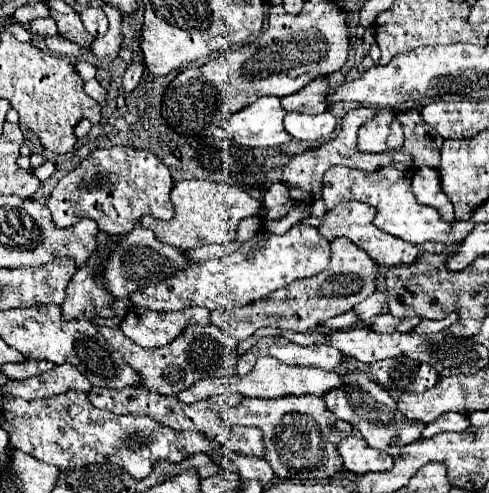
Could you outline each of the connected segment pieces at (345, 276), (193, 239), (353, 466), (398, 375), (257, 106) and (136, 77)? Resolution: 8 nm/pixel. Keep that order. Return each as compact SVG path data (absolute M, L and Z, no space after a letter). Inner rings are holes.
M338 238L330 244L330 264L324 272L310 280L298 280L278 292L272 292L262 304L252 304L250 308L236 308L232 312L214 310L210 320L222 328L222 332L230 334L236 340L246 340L252 336L258 328L274 326L274 328L286 328L294 332L308 330L312 326L324 324L328 318L334 318L338 314L344 314L354 304L362 302L376 290L380 266L370 260L370 256L360 250L356 244L352 244L346 238Z
M202 179L182 180L176 182L170 194L170 200L176 208L172 220L156 220L152 216L144 216L140 222L156 232L156 236L176 248L190 250L206 244L226 244L236 238L236 230L240 220L254 216L258 208L262 208L262 202L252 198L248 192L244 192L238 186L230 186L226 182L206 182Z
M350 436L338 444L338 452L344 458L344 468L354 474L368 472L386 472L392 468L392 456L380 450L374 450L366 440Z
M390 358L374 362L370 366L370 372L394 400L398 400L402 392L424 392L438 380L438 372L430 364L410 358Z
M262 96L258 98L254 104L242 108L240 112L234 112L230 116L226 116L220 126L242 146L250 146L250 148L270 148L270 146L280 146L290 142L290 136L284 130L284 120L286 112L280 106L280 98L276 96Z
M134 60L134 62L128 64L128 68L126 68L126 72L124 72L124 78L122 78L122 82L124 82L124 94L118 96L118 106L122 106L126 94L130 94L130 92L138 86L142 72L144 72L144 62Z

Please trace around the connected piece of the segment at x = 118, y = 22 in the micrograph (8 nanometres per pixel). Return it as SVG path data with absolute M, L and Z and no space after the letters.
M102 4L102 10L106 12L106 16L110 20L110 28L108 28L106 36L94 40L92 52L96 58L110 62L118 56L118 50L122 46L122 16L116 8L110 8L108 4Z

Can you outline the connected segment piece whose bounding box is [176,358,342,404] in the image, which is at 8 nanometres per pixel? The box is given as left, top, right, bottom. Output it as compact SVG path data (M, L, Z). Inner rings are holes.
M260 358L256 366L252 368L250 374L246 376L226 376L226 378L206 378L206 380L196 380L190 388L182 390L176 394L176 398L184 404L192 404L210 396L230 396L230 394L240 394L240 396L254 396L254 398L280 398L280 396L302 396L302 394L314 394L314 396L324 396L328 390L338 388L342 384L342 376L336 372L328 372L322 368L294 368L280 364L274 358Z

